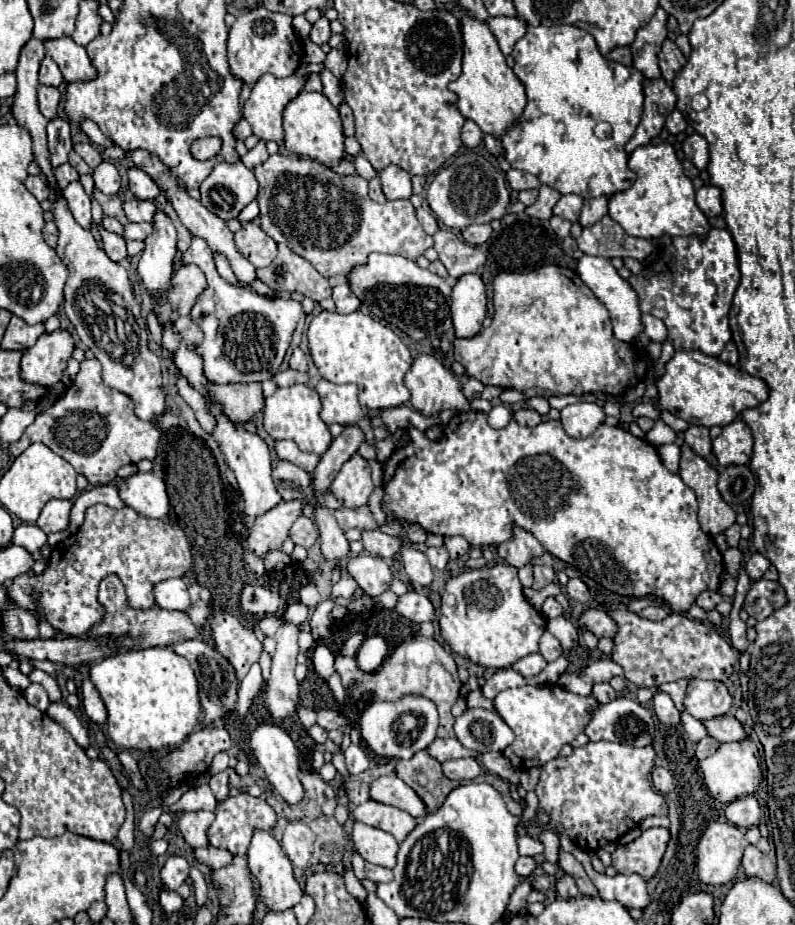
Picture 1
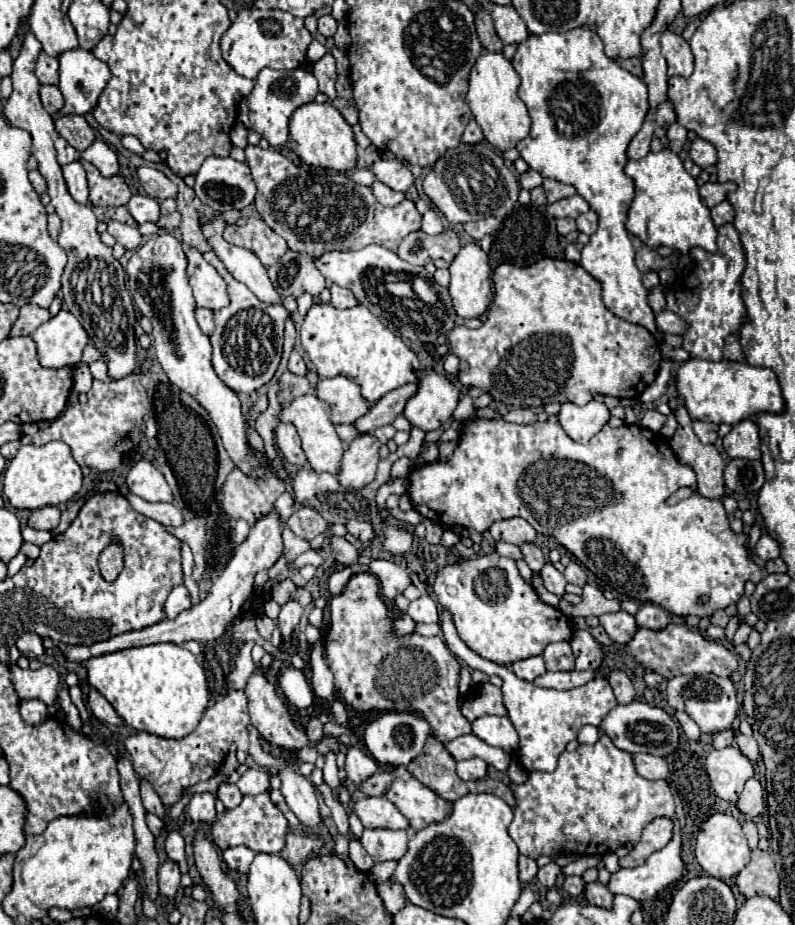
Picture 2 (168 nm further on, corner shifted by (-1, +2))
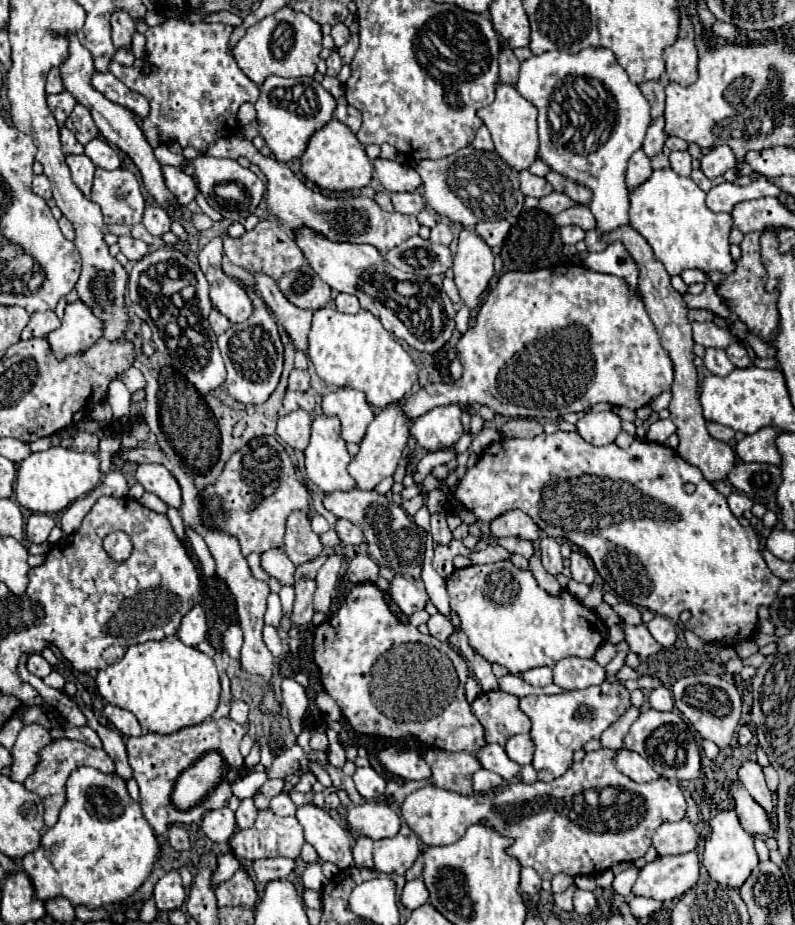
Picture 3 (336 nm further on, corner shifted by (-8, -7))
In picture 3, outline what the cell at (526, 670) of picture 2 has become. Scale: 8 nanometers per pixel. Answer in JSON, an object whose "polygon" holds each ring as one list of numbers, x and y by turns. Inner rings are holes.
{"polygon":[[534,667,522,673,522,679,532,687,546,687,552,683,552,669,550,667]]}

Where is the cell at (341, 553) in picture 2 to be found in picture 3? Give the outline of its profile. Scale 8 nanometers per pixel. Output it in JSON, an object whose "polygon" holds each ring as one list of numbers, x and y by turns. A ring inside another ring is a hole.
{"polygon":[[358,553,348,563,348,579,352,583,364,583,364,581,376,583,376,579,378,579,378,565,366,553]]}

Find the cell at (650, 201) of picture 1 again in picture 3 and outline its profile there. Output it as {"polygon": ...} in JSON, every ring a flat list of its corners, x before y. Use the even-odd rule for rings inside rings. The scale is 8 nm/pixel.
{"polygon":[[672,167,656,169,650,179,630,191,630,225,648,241,656,259,672,277,684,269,732,273,736,267,728,243,732,230,730,215,712,213,704,199,706,193,690,177,674,173]]}

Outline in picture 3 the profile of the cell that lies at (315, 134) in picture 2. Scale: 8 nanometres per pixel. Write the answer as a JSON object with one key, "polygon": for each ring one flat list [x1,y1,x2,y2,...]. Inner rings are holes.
{"polygon":[[330,119,324,127,312,133,300,161,302,161,302,173,308,181,316,183,322,189,332,189,332,191,360,189,370,183,374,171,372,161,364,151,364,145,338,119]]}

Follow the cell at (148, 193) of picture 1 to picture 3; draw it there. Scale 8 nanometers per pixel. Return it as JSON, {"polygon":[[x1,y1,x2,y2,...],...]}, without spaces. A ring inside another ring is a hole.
{"polygon":[[162,167,166,187,176,195,176,205,184,207,196,197,196,183,178,167]]}

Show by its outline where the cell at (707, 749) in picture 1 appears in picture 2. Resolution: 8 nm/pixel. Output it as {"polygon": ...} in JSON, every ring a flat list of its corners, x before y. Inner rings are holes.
{"polygon":[[729,728,729,730,723,730,723,732,719,732,719,734,715,734,715,736,713,736,713,746,715,746,715,748,731,746,733,738,735,738,735,732,733,732,731,728]]}

